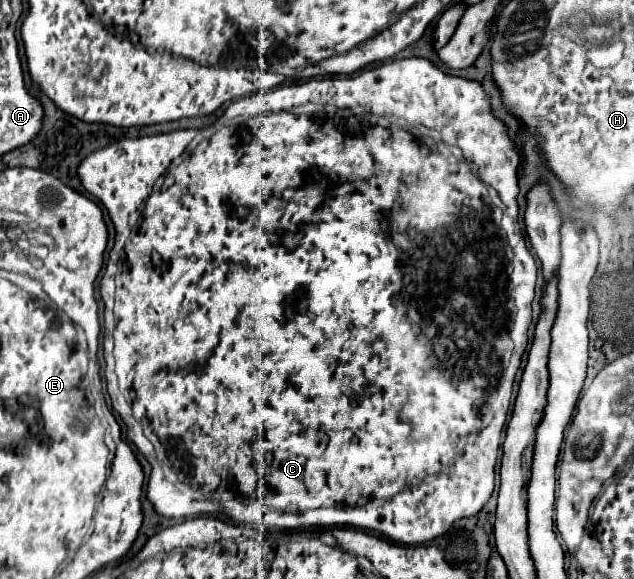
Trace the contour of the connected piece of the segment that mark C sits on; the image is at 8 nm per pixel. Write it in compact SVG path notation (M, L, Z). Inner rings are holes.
M424 58L394 60L394 62L386 62L382 66L364 70L362 74L356 74L356 76L350 76L350 78L311 79L306 84L282 86L278 90L270 92L270 94L264 94L264 96L258 96L256 94L256 96L248 96L248 98L235 100L219 118L218 122L220 123L216 123L216 126L224 126L224 128L220 128L210 138L202 140L192 150L192 154L188 154L174 170L170 170L164 176L162 182L156 182L156 180L166 172L166 168L170 166L172 160L176 160L178 156L182 156L182 152L188 148L188 144L196 136L196 130L176 130L168 133L160 133L158 136L146 136L146 138L119 139L106 146L106 148L102 148L102 150L92 152L80 164L80 168L78 168L78 176L80 176L82 186L108 208L110 218L112 218L112 222L116 226L116 244L114 244L114 248L110 252L110 262L108 262L106 274L104 274L104 278L100 282L100 296L102 296L104 306L106 306L104 308L106 384L108 384L108 394L110 394L113 409L128 424L128 438L136 444L136 448L140 450L140 454L151 464L152 471L150 484L148 484L148 500L154 504L156 512L162 514L162 516L166 516L166 518L186 518L186 516L196 516L196 514L220 514L220 512L224 512L224 514L228 514L230 518L236 520L236 514L238 514L236 508L238 508L238 504L242 504L242 508L244 508L244 516L242 518L244 520L236 520L236 522L262 522L262 524L266 524L266 528L274 528L274 526L276 528L300 528L300 526L322 526L322 524L324 526L354 526L354 528L362 528L362 530L376 530L376 532L392 538L394 542L408 544L408 546L416 546L416 544L434 540L436 536L444 534L456 520L478 514L480 508L486 504L486 500L490 498L490 494L494 490L495 466L501 446L500 434L502 434L502 428L506 424L506 412L508 412L508 408L502 408L502 406L508 406L510 392L512 392L517 373L516 370L520 366L521 358L527 346L528 326L532 322L532 308L530 308L530 304L534 300L534 286L536 286L536 272L538 272L538 268L536 268L536 260L532 258L530 250L527 249L526 241L521 233L521 227L518 224L519 206L516 204L518 178L516 178L516 170L518 170L518 164L520 164L520 156L514 150L514 142L506 134L506 126L498 118L494 118L492 108L490 108L490 104L486 100L486 92L484 92L484 88L478 82L444 74L440 68L436 68L432 62L428 62ZM307 103L313 103L319 106L330 104L338 106L338 108L318 108L318 106L304 108L302 105ZM458 158L468 158L470 162L474 162L477 167L478 176L472 174L470 162L458 162ZM138 208L140 208L140 214L136 216L136 224L132 224L132 234L130 234L130 222L128 220L130 220L130 214L136 212ZM404 242L412 242L412 250L404 250L404 247L402 247L404 246ZM408 258L416 258L416 266L420 266L420 276L422 278L428 278L428 274L432 278L428 278L428 280L408 280L408 274L404 274L404 262L408 262ZM142 428L144 428L144 434L156 444L158 456L154 452L152 442L142 434Z

